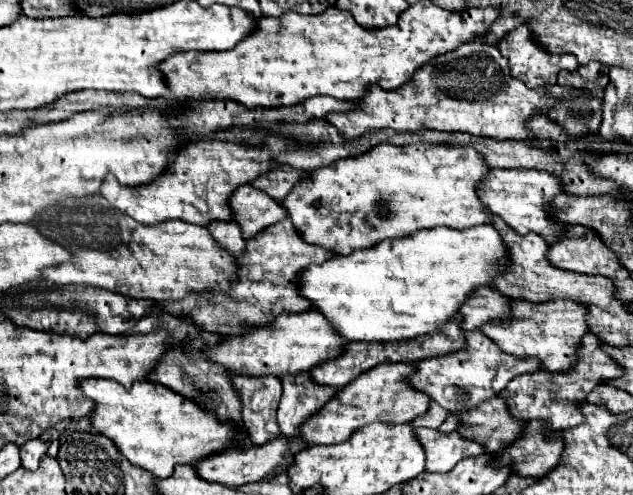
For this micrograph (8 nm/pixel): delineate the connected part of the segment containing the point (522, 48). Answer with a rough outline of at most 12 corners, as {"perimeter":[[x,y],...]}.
{"perimeter":[[528,23],[506,33],[498,49],[526,87],[554,85],[578,69],[570,53],[548,53]]}

